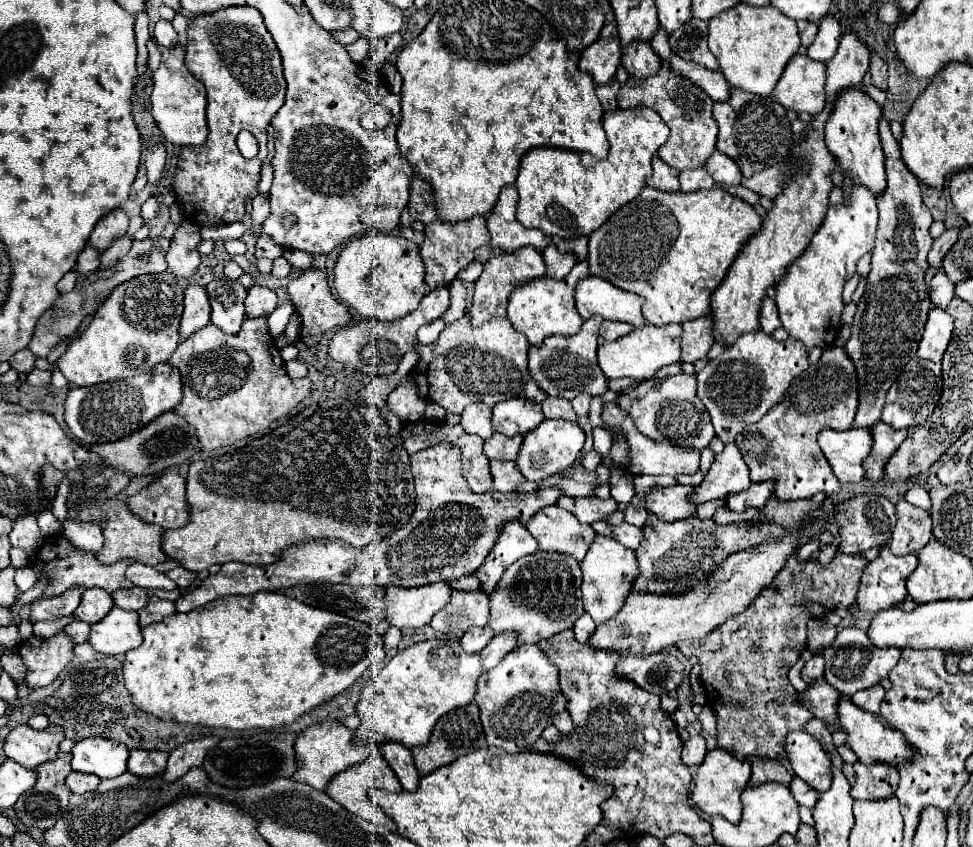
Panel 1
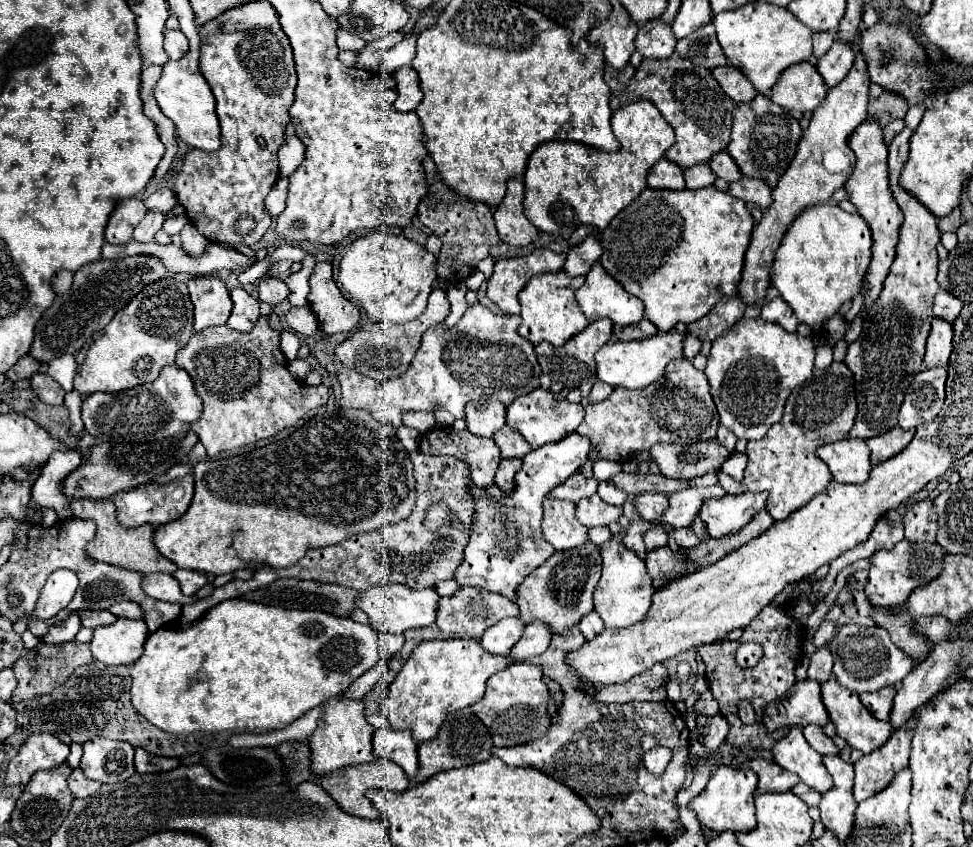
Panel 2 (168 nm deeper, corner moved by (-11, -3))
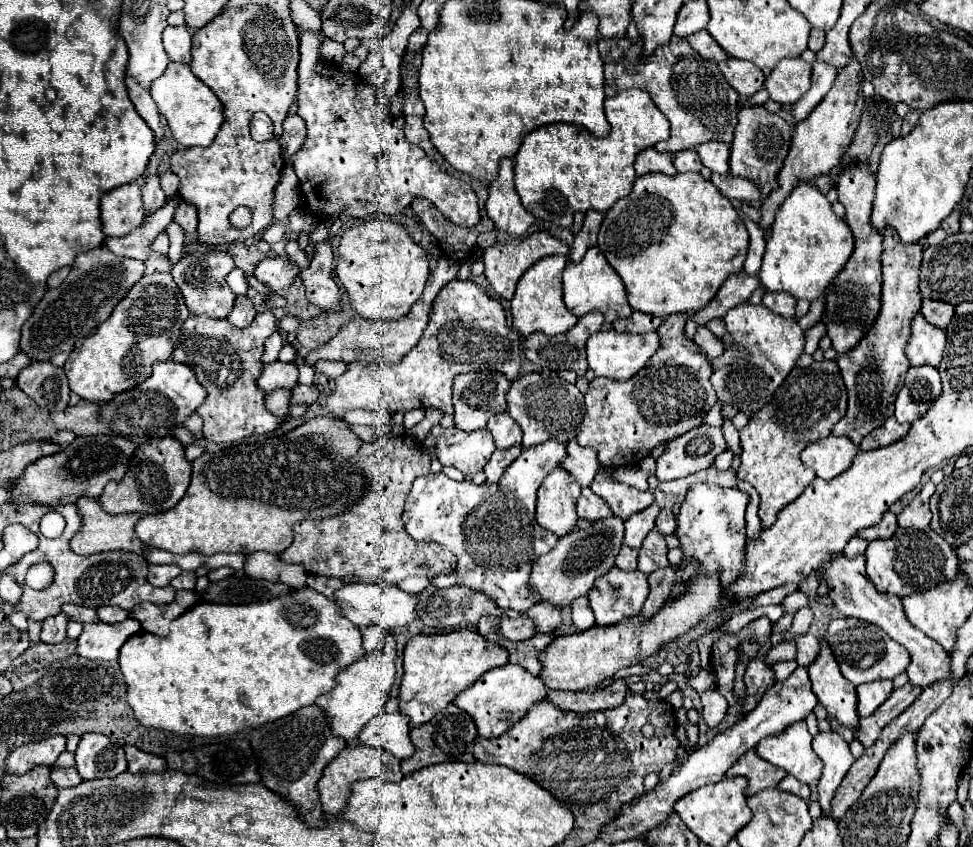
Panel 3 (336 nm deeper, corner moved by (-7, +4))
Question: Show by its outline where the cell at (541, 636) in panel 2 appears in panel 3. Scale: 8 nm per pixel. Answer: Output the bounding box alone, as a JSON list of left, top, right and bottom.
[526,602,562,634]

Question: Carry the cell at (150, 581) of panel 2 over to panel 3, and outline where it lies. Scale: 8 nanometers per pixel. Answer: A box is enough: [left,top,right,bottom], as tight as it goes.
[148,564,182,588]

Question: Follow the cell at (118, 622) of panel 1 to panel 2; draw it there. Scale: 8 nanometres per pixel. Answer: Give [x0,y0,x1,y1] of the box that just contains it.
[90,619,148,665]

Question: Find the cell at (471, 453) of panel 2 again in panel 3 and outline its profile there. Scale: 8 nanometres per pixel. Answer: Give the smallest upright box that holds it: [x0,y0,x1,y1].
[432,426,496,476]

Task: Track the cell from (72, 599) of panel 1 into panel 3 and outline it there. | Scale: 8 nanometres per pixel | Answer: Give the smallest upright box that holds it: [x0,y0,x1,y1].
[40,612,70,644]

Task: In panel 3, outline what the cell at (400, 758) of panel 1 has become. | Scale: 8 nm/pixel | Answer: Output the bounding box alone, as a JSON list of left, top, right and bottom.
[360,712,414,760]

